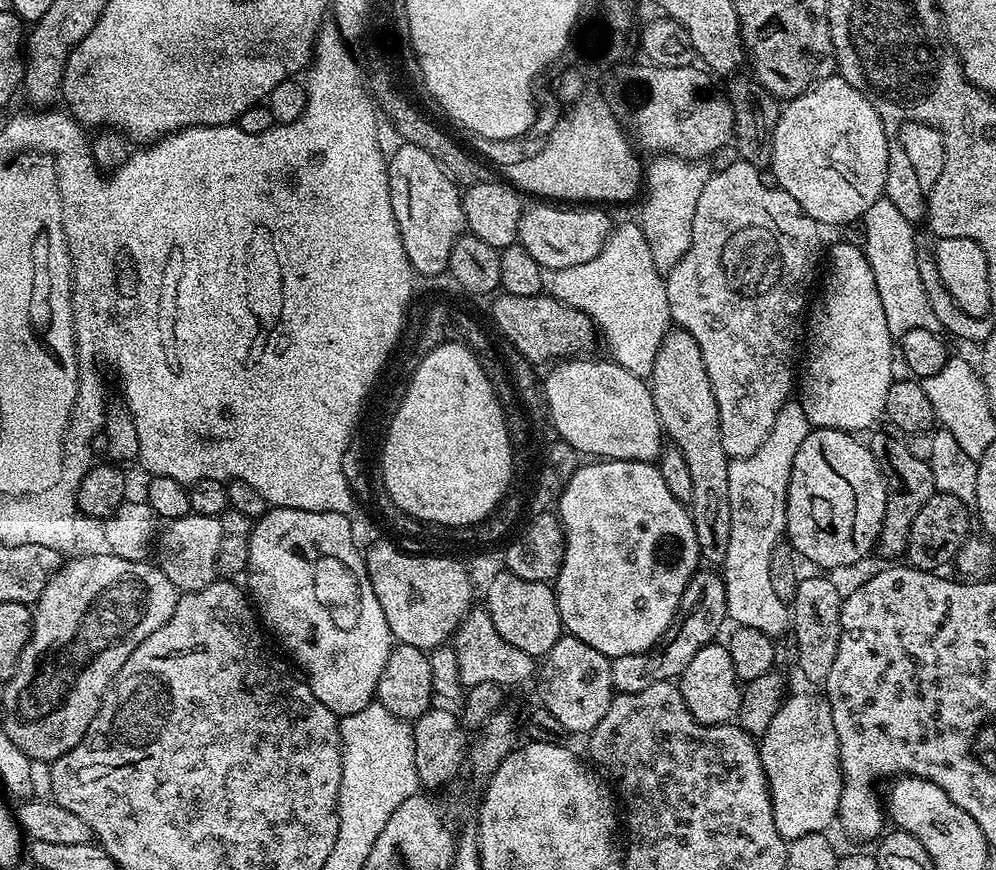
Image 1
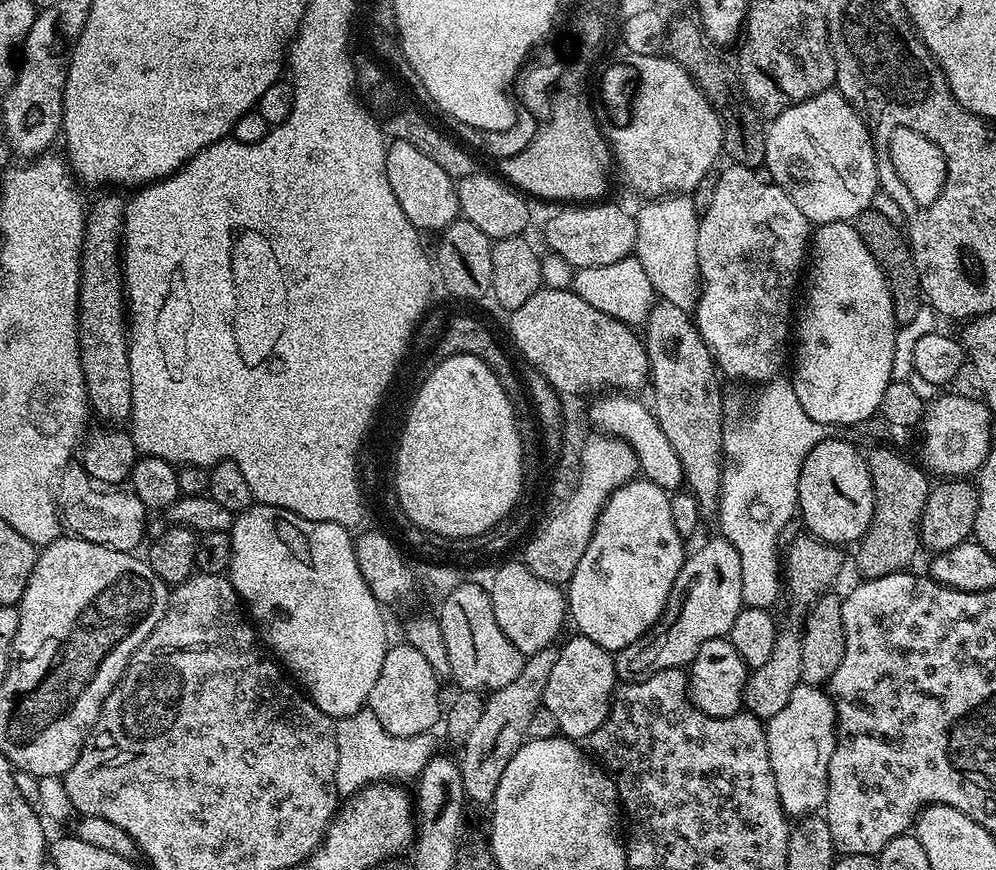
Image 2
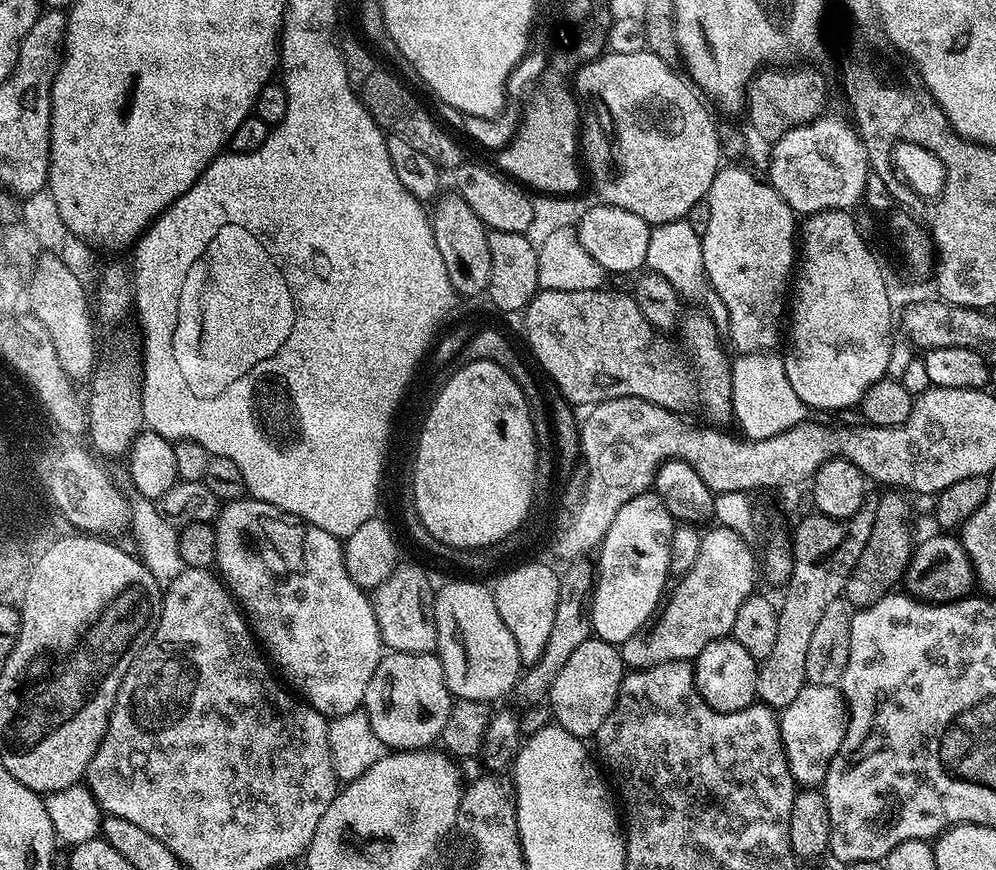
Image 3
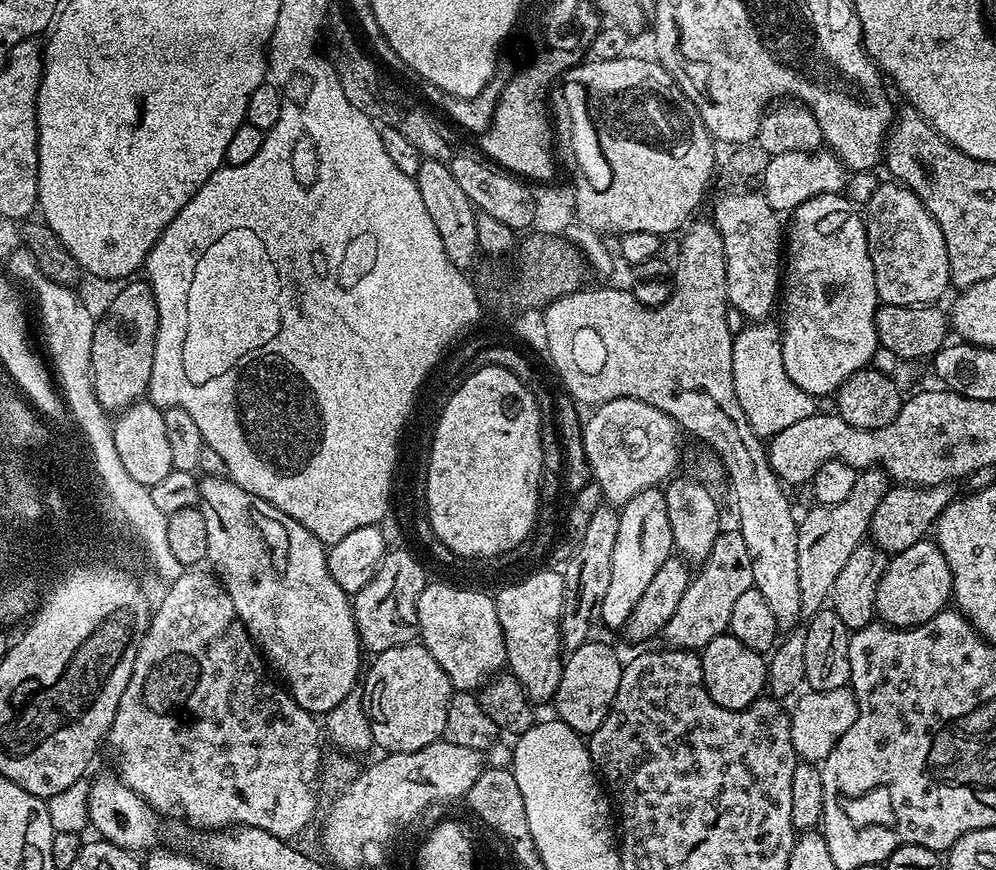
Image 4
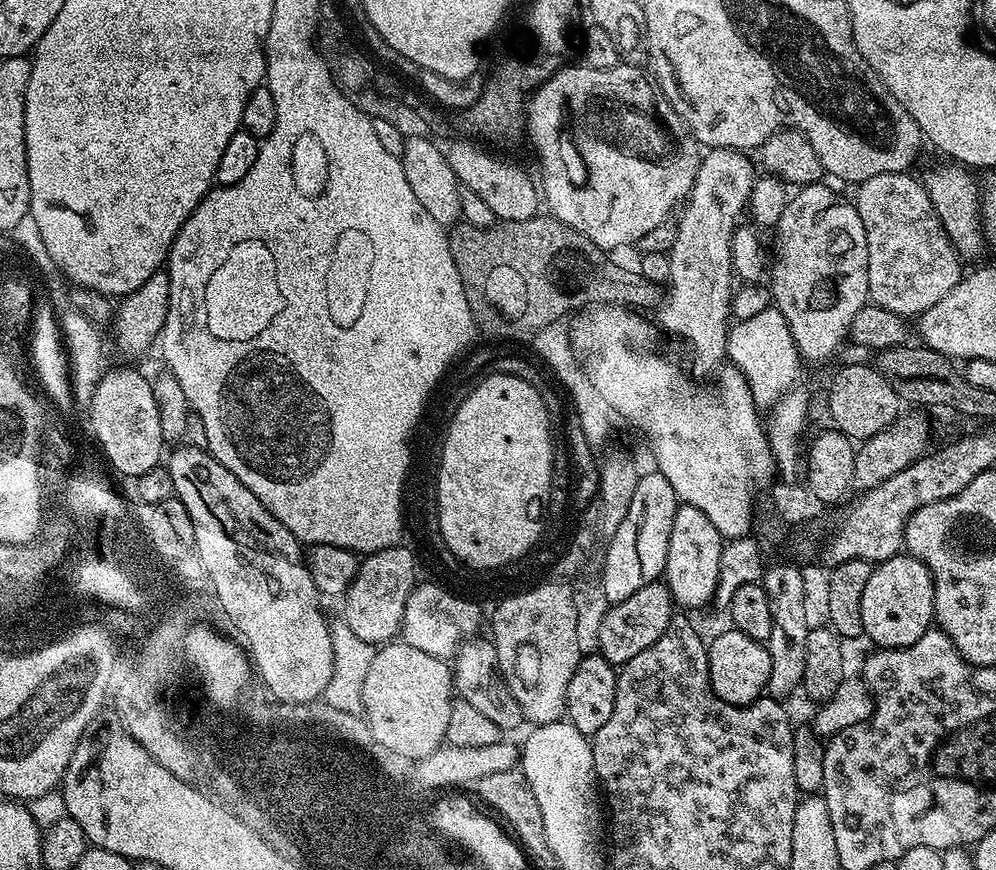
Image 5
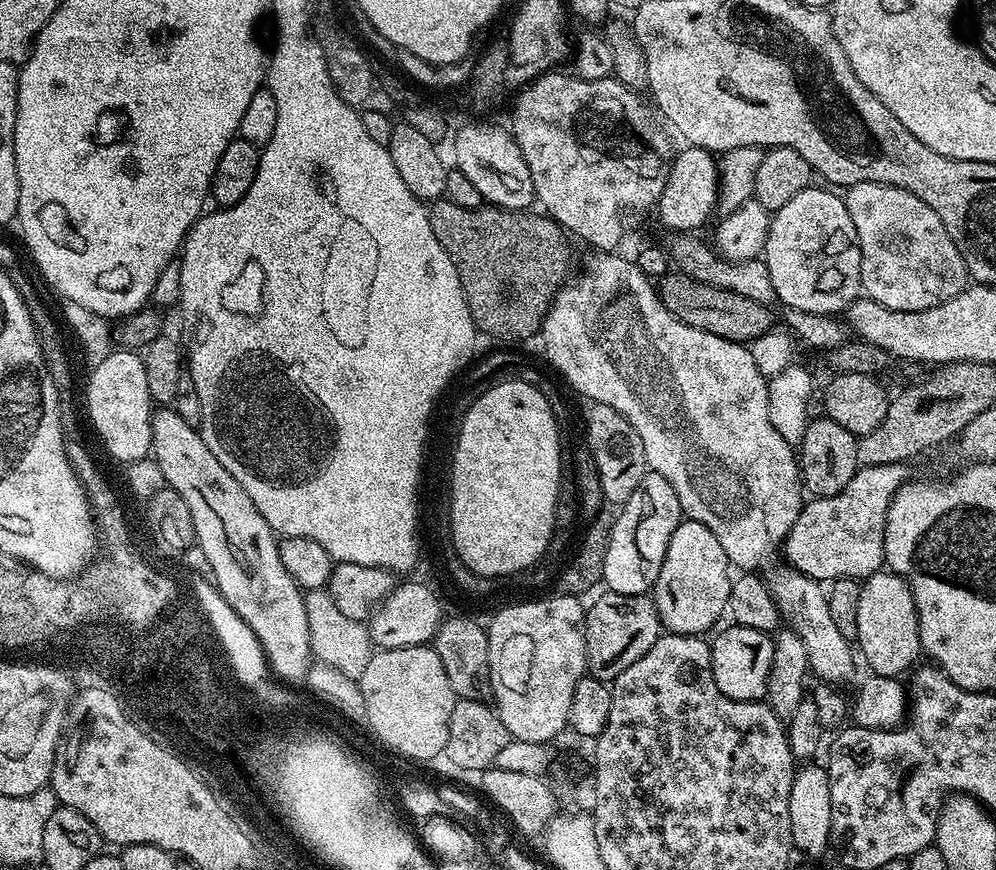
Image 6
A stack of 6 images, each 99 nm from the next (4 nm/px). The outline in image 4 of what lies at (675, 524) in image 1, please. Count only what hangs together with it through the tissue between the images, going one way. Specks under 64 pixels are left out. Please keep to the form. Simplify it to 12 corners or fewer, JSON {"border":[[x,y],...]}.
{"border":[[659,487],[623,504],[598,617],[623,629],[674,552]]}

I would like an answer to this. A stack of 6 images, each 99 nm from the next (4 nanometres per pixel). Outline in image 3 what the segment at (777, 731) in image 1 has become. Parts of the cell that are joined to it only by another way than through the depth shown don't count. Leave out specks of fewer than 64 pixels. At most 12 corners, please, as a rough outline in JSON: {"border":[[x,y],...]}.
{"border":[[805,684],[779,713],[790,774],[820,786],[848,725],[837,685]]}

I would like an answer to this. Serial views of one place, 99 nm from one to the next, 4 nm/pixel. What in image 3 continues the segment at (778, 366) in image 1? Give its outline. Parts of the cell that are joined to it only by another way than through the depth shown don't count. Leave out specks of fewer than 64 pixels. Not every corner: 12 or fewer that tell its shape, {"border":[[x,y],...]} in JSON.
{"border":[[740,166],[706,197],[702,258],[737,353],[782,340],[798,216]]}

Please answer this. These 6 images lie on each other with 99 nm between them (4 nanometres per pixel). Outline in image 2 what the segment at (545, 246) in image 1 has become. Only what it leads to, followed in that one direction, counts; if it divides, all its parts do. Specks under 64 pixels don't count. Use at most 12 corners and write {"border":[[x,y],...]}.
{"border":[[616,204],[568,206],[544,228],[573,269],[633,255],[636,217]]}

